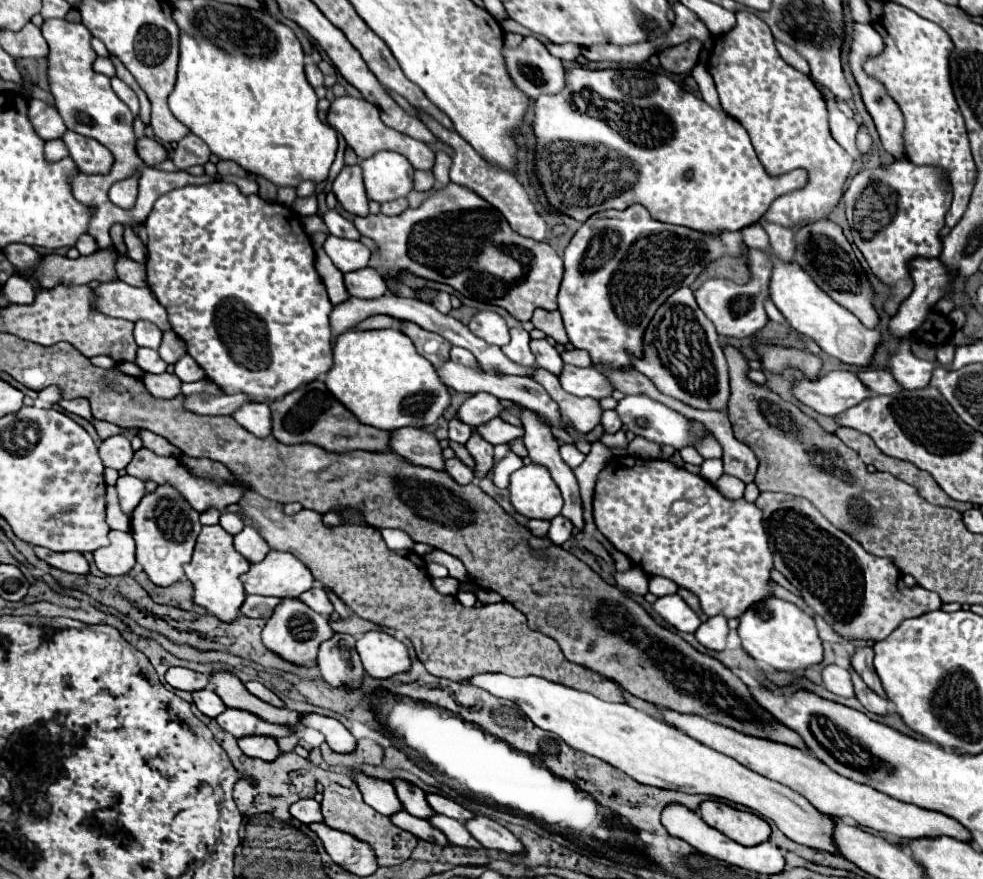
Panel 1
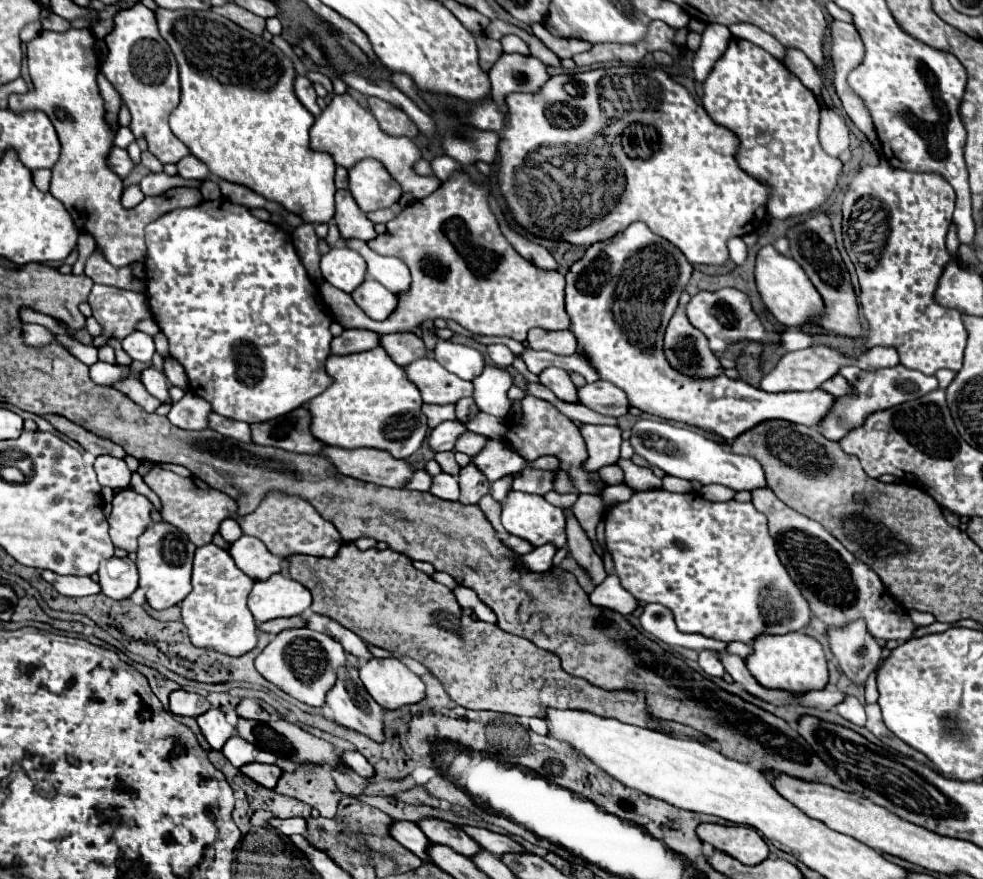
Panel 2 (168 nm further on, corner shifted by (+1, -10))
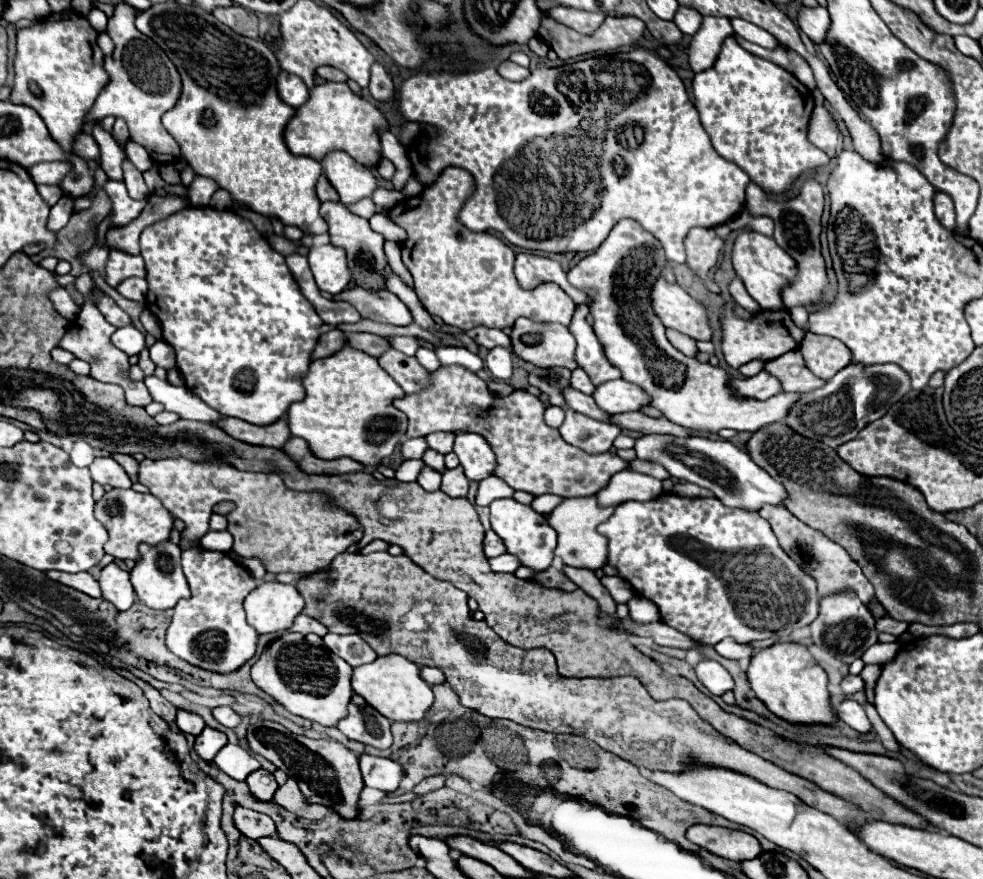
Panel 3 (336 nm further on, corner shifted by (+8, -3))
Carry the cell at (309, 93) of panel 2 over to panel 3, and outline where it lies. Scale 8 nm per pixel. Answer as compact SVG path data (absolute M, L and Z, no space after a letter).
M280 70L278 78L276 78L276 90L278 90L280 100L286 102L292 108L298 108L298 106L302 106L308 100L306 84L298 76L288 74L284 70Z

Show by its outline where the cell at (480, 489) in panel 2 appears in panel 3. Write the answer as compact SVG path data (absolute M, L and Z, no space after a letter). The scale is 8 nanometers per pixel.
M454 468L454 470L444 470L442 472L442 486L440 490L452 498L460 498L468 494L468 484L470 480L464 476L464 470Z

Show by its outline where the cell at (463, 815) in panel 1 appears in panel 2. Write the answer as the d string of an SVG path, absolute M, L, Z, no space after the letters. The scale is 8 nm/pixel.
M459 825L463 831L467 831L467 835L471 835L471 839L475 839L481 847L485 847L487 851L491 851L493 855L503 855L507 851L523 851L523 847L519 843L515 843L511 837L489 831L489 829L479 829L479 827L471 827L471 825Z

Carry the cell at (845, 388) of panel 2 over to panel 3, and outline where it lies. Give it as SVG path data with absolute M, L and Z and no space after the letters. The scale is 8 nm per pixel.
M788 352L772 362L766 362L764 368L768 374L776 376L782 384L782 392L810 392L814 388L820 388L824 380L816 378L804 364L800 352Z

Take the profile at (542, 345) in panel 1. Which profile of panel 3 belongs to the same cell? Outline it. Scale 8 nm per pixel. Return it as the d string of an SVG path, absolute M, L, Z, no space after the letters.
M566 388L564 390L564 398L566 398L566 404L568 408L584 414L584 416L590 416L594 420L600 420L600 422L610 422L610 414L606 414L604 410L600 410L596 406L596 402L592 400L592 396L586 396L574 388Z

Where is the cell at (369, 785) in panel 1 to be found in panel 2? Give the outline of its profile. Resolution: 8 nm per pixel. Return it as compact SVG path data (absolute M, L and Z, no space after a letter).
M393 819L393 823L391 823L391 837L395 841L399 841L403 847L407 847L409 851L413 851L417 857L421 857L423 861L429 861L427 853L425 853L425 849L429 847L429 841L427 841L425 833L417 827L417 823Z

